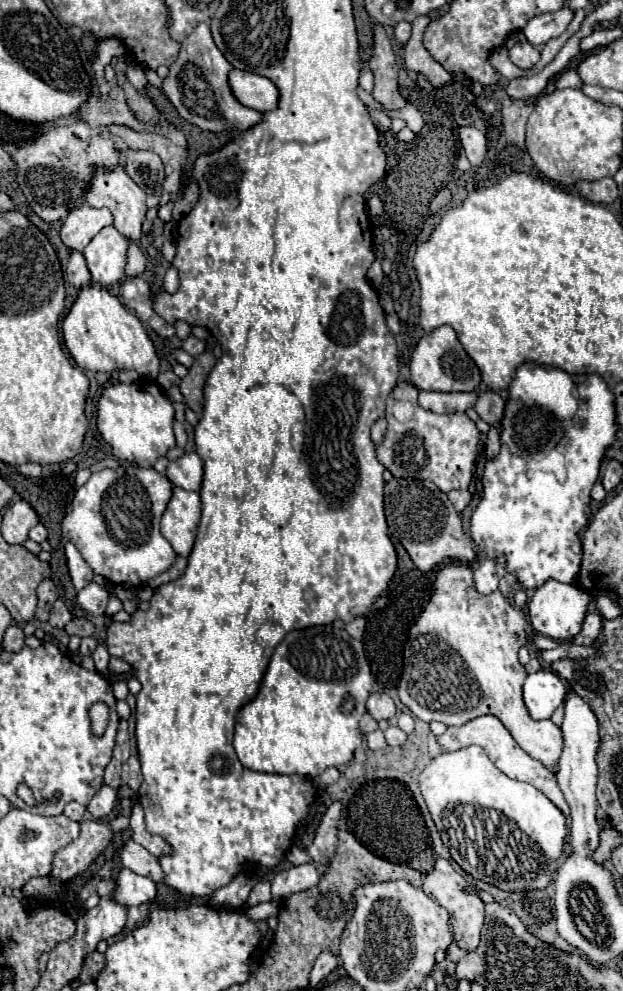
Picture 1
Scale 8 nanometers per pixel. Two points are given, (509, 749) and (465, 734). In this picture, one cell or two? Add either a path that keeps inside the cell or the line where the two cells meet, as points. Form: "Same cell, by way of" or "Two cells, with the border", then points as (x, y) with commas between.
Same cell, by way of (489, 731)

